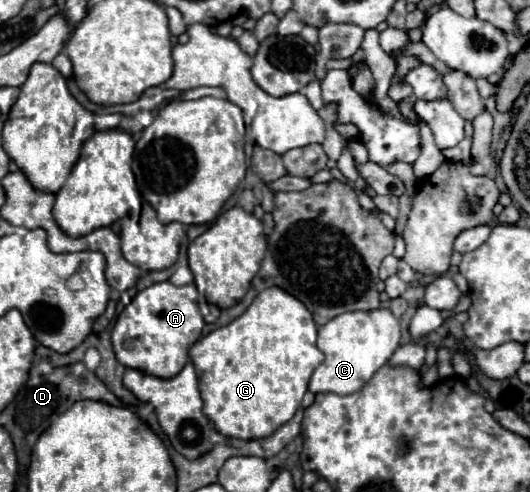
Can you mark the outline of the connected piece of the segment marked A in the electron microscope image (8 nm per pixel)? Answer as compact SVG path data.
M162 281L142 289L114 323L112 347L116 359L128 369L138 369L154 377L170 379L178 375L188 361L190 347L198 341L204 327L196 297L198 291L194 283L176 287Z

